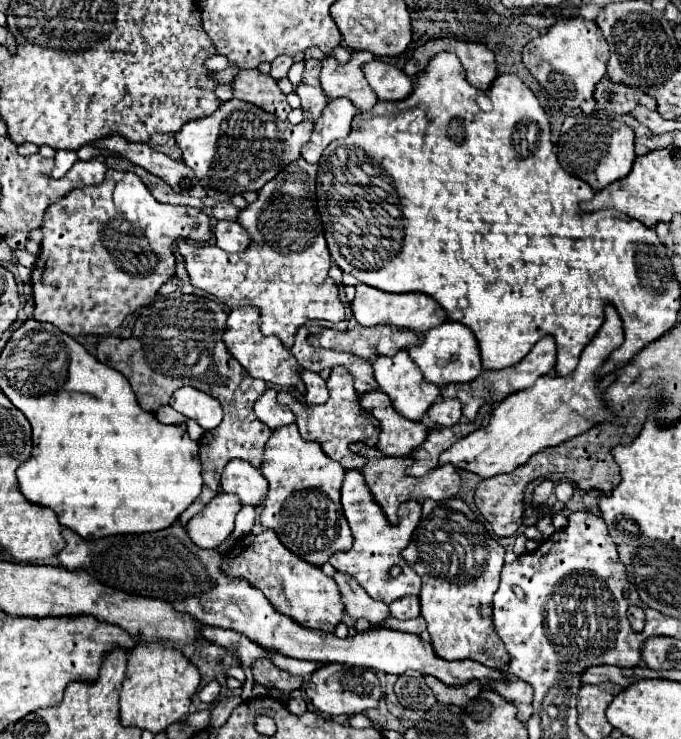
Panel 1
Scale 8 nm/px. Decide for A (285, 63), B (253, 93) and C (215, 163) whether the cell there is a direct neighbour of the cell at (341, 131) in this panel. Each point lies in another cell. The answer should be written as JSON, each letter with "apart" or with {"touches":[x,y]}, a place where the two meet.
{"A":"apart","B":"apart","C":{"touches":[308,140]}}

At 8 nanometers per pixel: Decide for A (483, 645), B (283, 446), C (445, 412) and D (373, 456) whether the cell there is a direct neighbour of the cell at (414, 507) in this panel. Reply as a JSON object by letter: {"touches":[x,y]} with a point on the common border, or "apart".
{"A":{"touches":[407,545]},"B":{"touches":[346,520]},"C":"apart","D":{"touches":[379,505]}}

